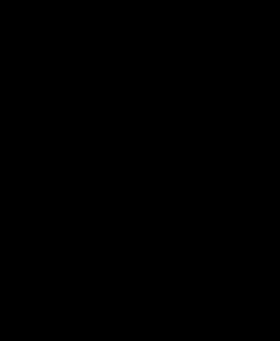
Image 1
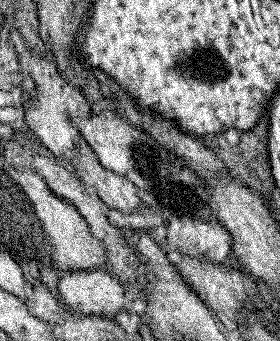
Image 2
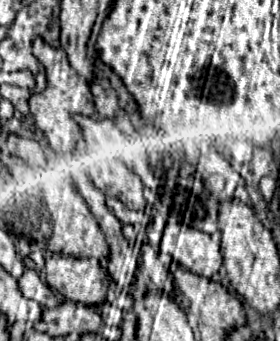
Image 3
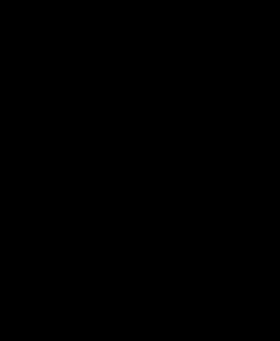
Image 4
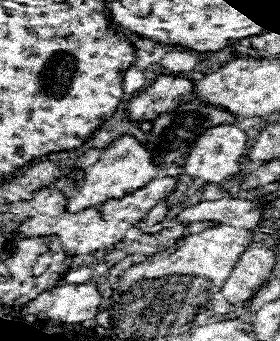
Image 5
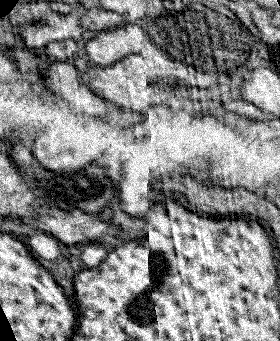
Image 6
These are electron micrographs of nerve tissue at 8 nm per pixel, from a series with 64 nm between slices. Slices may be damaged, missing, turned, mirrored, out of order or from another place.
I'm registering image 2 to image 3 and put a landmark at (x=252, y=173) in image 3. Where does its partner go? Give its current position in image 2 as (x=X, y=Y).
(x=242, y=156)

